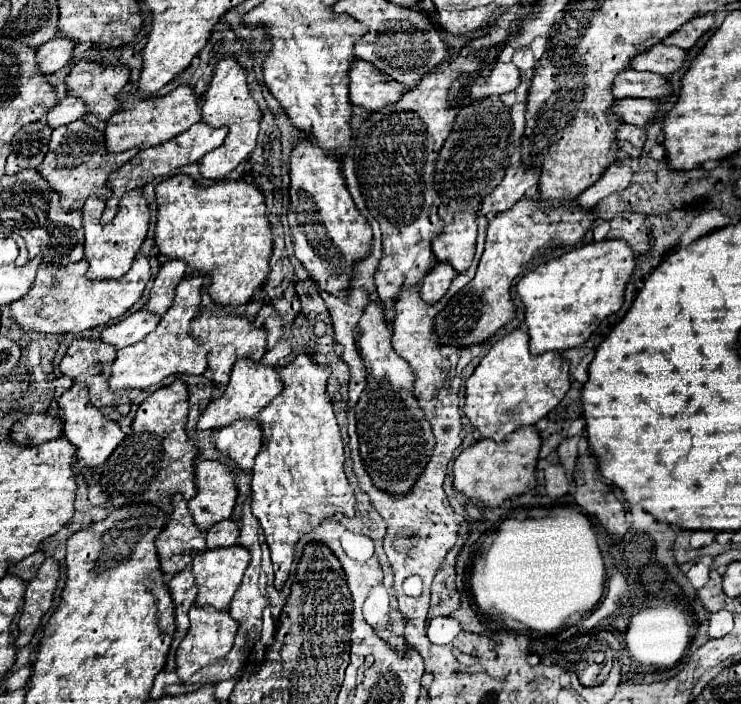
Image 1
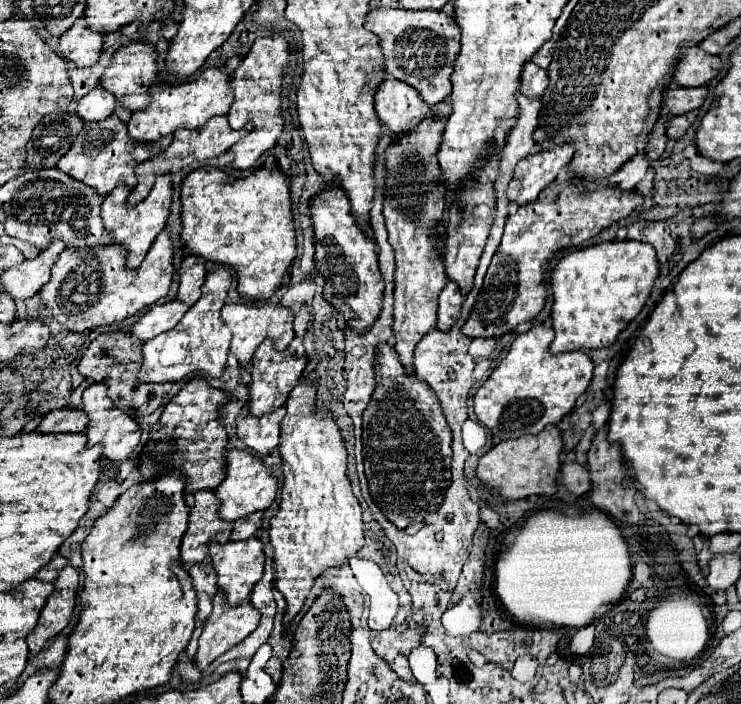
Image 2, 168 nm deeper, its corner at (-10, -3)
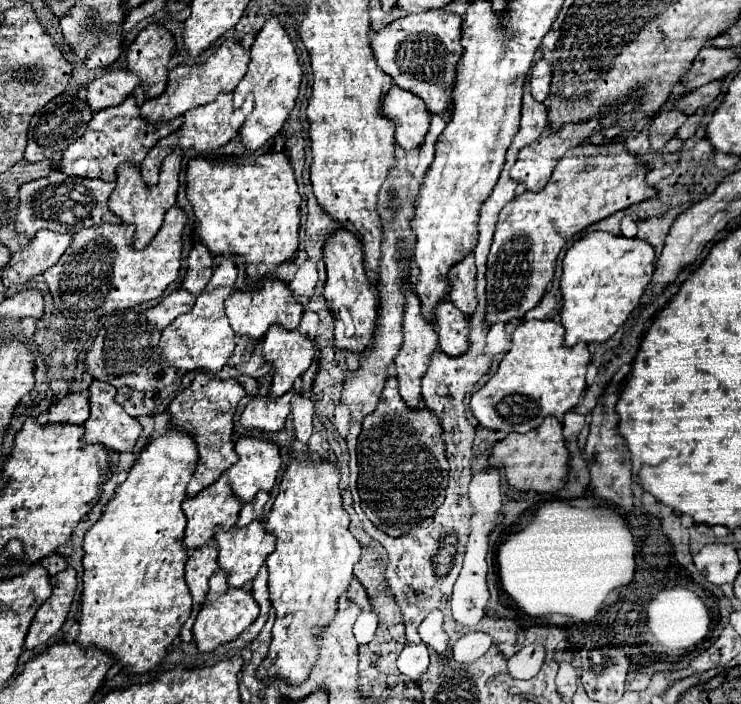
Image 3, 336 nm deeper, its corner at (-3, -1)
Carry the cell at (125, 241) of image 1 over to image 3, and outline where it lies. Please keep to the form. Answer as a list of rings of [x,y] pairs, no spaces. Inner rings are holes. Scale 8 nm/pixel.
[[[173,152],[171,156],[167,156],[161,164],[159,170],[159,182],[153,188],[147,188],[141,180],[139,174],[139,166],[135,164],[121,164],[117,168],[117,182],[115,182],[115,190],[109,196],[109,210],[113,214],[117,214],[121,218],[123,224],[133,224],[135,226],[135,234],[133,234],[133,248],[135,250],[143,250],[159,232],[161,224],[163,224],[163,216],[165,212],[175,206],[175,198],[177,198],[177,188],[179,188],[179,168],[181,168],[181,152]]]

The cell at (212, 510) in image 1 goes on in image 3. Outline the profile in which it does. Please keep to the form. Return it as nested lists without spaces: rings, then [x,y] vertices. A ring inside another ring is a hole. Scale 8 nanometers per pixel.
[[[241,438],[235,442],[239,460],[225,472],[239,502],[247,504],[257,492],[271,492],[281,468],[279,446],[257,438]]]

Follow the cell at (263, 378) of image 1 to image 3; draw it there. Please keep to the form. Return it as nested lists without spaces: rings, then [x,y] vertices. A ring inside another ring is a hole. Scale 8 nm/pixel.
[[[271,326],[263,338],[261,354],[273,372],[269,396],[275,398],[289,392],[295,378],[309,368],[315,348],[313,342],[297,330],[287,332],[281,326]]]

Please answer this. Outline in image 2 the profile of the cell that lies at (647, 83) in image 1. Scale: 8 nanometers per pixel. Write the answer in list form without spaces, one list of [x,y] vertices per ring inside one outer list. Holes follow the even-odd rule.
[[[670,86],[664,94],[664,108],[674,114],[674,116],[682,116],[690,110],[696,110],[704,104],[708,96],[708,88],[700,86],[700,88],[680,88],[680,86]]]

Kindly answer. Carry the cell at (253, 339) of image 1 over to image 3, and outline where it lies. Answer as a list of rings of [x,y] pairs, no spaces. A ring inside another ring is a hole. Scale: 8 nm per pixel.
[[[275,280],[275,282],[265,282],[265,286],[261,290],[257,290],[257,292],[233,292],[225,300],[225,314],[227,314],[229,322],[231,322],[231,328],[237,334],[251,336],[251,338],[259,340],[259,338],[265,336],[265,332],[273,324],[281,324],[285,330],[295,330],[299,326],[303,308],[293,298],[293,294],[287,288],[287,284]]]

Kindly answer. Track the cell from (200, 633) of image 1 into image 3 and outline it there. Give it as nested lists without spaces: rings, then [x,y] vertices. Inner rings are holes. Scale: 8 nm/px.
[[[215,572],[209,580],[207,600],[203,602],[203,608],[193,624],[193,636],[195,636],[197,650],[201,654],[209,654],[217,646],[229,640],[235,640],[235,636],[245,632],[257,620],[257,616],[259,616],[259,604],[253,600],[251,592],[245,592],[241,588],[227,588],[227,578],[223,576],[223,572]]]

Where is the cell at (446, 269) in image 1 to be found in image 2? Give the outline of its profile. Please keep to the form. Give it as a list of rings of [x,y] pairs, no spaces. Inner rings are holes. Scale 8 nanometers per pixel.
[[[448,282],[440,294],[440,308],[438,308],[438,330],[450,330],[460,316],[462,310],[462,294],[454,282]]]

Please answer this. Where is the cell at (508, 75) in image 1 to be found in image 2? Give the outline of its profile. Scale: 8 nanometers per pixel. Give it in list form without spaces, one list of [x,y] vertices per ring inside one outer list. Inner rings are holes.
[[[528,62],[524,66],[524,72],[522,72],[522,80],[520,80],[520,92],[528,98],[538,98],[544,94],[548,86],[548,74],[546,70],[538,68],[534,62]]]

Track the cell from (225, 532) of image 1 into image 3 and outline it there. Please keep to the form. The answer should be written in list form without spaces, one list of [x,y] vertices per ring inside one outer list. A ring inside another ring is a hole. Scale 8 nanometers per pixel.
[[[259,492],[259,496],[255,496],[255,500],[251,500],[251,504],[245,504],[243,510],[239,512],[239,520],[237,520],[237,528],[245,528],[249,522],[259,520],[263,516],[263,506],[269,500],[267,492]]]

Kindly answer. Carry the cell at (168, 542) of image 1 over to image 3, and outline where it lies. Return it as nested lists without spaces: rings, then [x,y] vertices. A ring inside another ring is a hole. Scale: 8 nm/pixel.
[[[223,474],[209,488],[201,490],[197,496],[183,502],[183,512],[187,516],[187,528],[183,544],[185,548],[201,548],[210,542],[218,526],[229,530],[237,522],[237,514],[243,504],[231,496],[227,488],[227,476]]]

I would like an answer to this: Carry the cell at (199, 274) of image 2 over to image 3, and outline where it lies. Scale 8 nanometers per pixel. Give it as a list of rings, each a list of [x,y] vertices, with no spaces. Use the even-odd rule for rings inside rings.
[[[195,244],[187,262],[189,262],[189,268],[181,286],[193,296],[199,296],[211,278],[211,264],[213,264],[211,252],[203,244]]]

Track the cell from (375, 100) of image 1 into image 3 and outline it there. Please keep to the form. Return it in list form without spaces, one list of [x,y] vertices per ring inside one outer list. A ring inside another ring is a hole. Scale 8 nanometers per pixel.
[[[393,84],[383,98],[383,114],[395,124],[395,140],[401,148],[411,150],[423,142],[431,112],[413,92]]]

